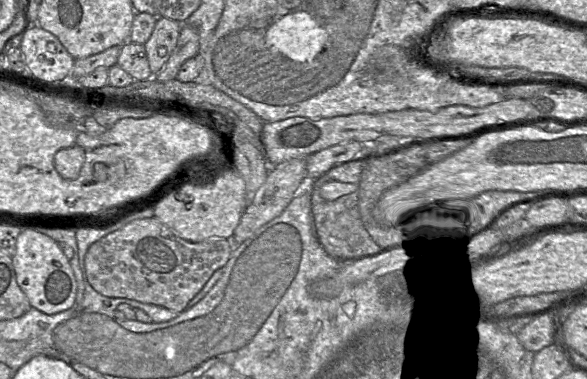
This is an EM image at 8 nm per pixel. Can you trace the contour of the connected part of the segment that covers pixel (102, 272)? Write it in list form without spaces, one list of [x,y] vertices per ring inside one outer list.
[[[156,217],[135,220],[94,242],[84,258],[87,280],[101,295],[185,311],[213,273],[227,264],[232,240],[192,243],[177,236]]]

